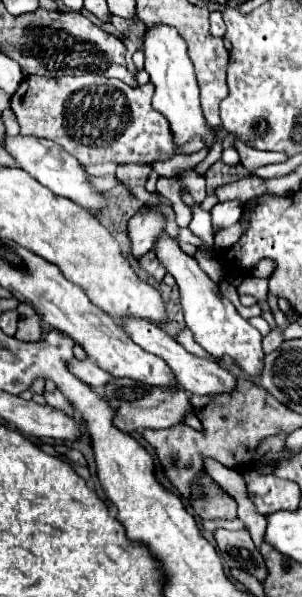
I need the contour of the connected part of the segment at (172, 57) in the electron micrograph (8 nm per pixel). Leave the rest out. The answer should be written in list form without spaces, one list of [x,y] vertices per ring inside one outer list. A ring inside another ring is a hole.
[[[162,24],[148,28],[142,34],[142,52],[146,56],[144,70],[150,74],[150,82],[156,86],[152,106],[168,118],[174,138],[176,138],[176,144],[184,144],[186,140],[190,140],[194,136],[202,136],[206,140],[206,146],[210,146],[214,142],[212,128],[206,124],[206,120],[202,116],[194,68],[186,54],[184,40],[176,32],[176,28],[162,26]]]

